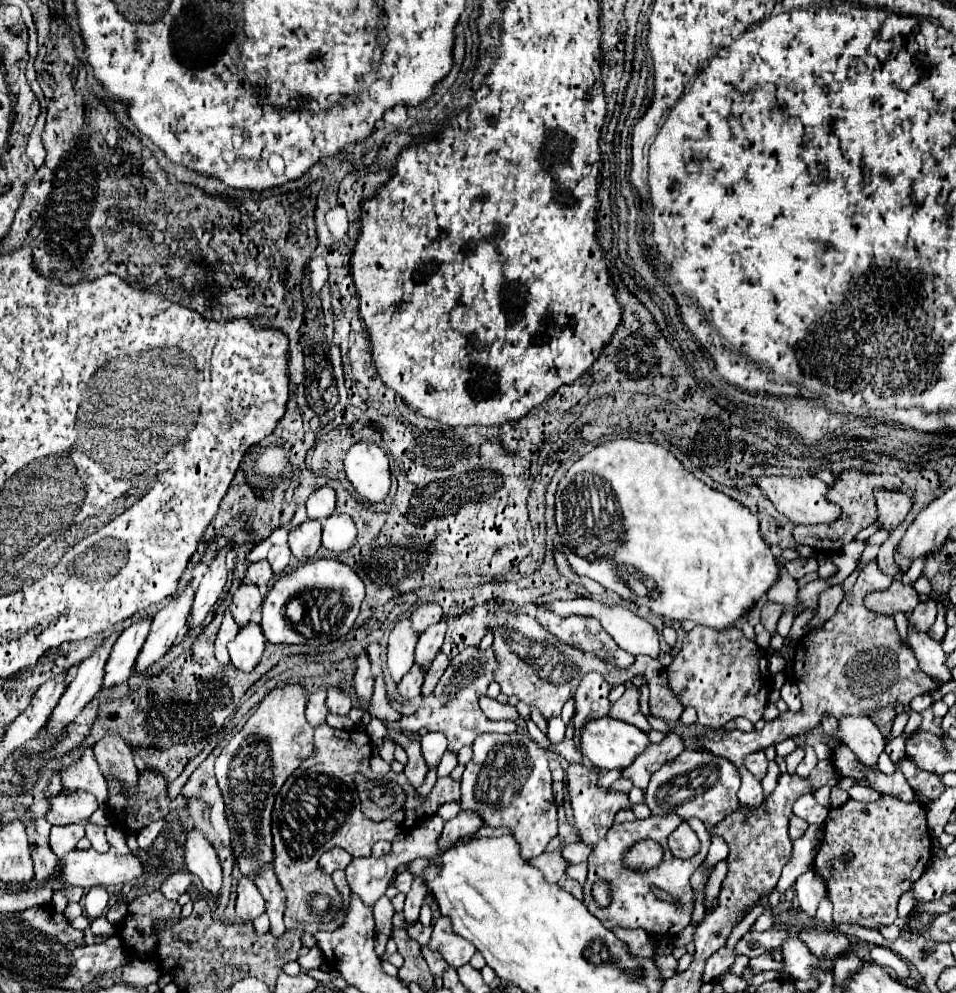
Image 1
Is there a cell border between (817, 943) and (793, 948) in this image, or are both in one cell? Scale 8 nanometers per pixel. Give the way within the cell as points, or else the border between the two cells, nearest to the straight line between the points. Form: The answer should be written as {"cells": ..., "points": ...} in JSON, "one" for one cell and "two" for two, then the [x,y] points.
{"cells":"two","points":[[798,936],[804,943],[806,943],[808,949],[810,949],[810,951],[818,959],[830,960],[831,962],[833,962]]}

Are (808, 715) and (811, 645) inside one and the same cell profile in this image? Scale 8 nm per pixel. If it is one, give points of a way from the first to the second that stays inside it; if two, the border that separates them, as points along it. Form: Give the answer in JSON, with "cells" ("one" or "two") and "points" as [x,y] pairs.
{"cells":"one","points":[[809,680]]}

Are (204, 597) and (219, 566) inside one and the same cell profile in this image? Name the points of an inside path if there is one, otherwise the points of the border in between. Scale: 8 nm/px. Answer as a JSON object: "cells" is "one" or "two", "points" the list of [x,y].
{"cells":"one","points":[[212,582]]}

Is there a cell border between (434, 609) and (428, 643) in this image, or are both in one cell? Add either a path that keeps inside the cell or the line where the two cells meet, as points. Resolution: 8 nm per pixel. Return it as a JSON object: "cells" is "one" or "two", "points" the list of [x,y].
{"cells":"two","points":[[419,636],[422,636],[422,633],[425,633],[428,627],[437,625],[443,618]]}

